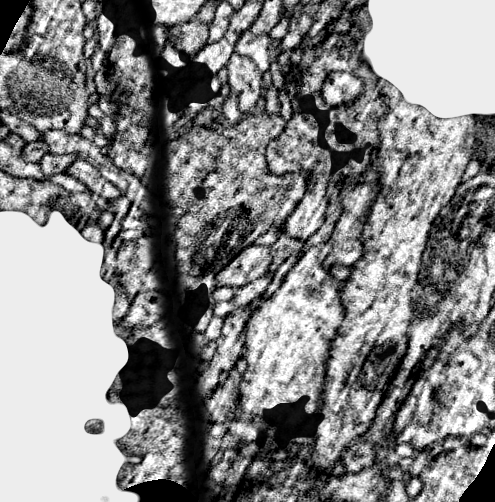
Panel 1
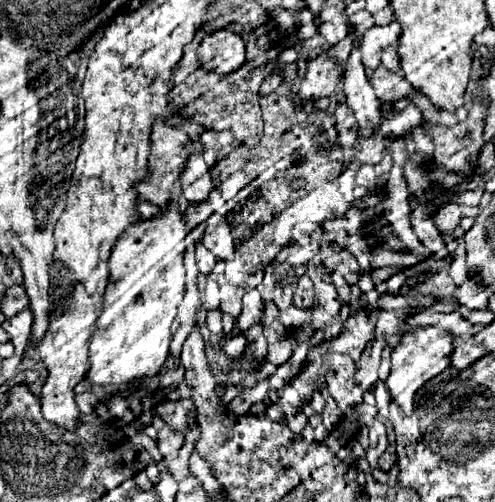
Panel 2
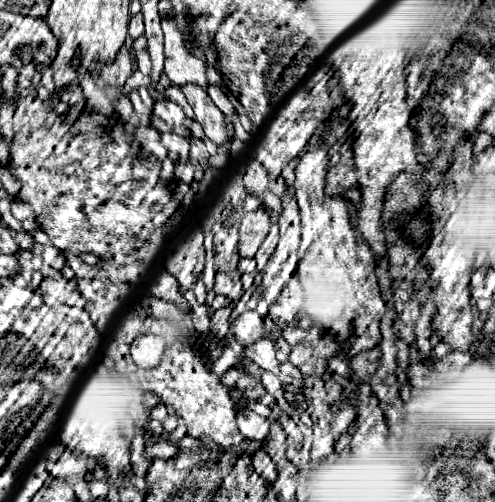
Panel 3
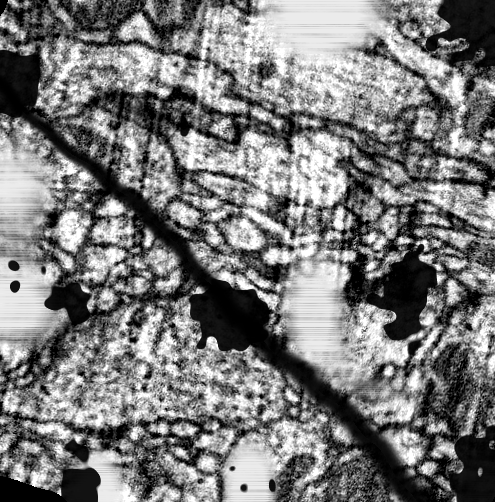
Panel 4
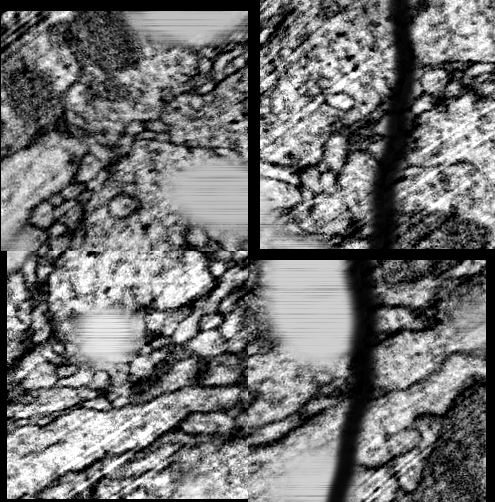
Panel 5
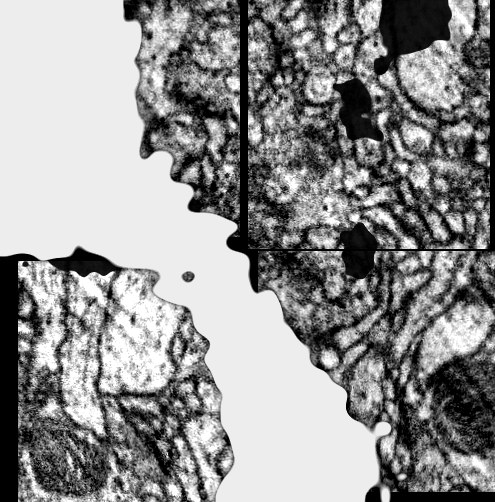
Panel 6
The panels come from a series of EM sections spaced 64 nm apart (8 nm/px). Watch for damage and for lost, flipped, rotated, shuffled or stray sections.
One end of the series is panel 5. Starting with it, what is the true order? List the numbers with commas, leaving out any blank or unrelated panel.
5, 4, 3, 1, 2, 6

